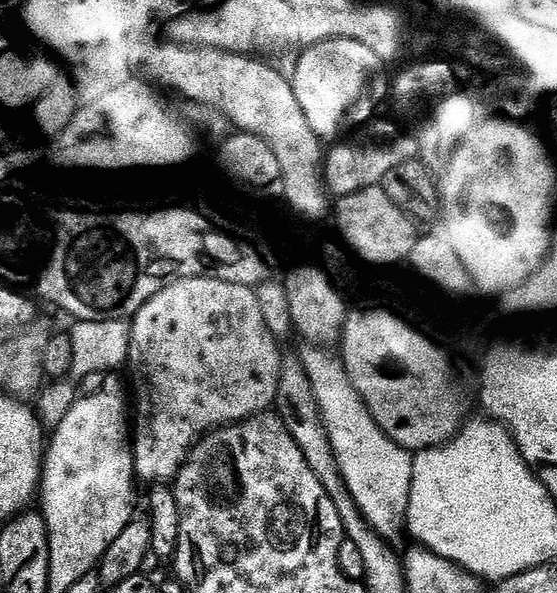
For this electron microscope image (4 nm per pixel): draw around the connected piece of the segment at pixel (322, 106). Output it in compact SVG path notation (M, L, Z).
M337 36L328 40L319 40L307 45L290 74L290 84L308 122L312 125L316 136L323 142L335 141L342 128L339 126L344 110L350 102L359 96L368 82L364 76L368 74L368 56L364 54L364 43L347 36Z

